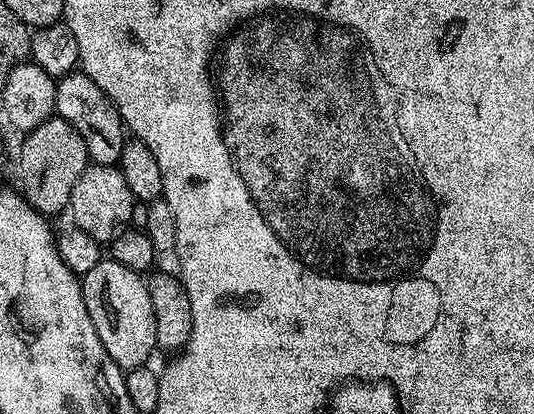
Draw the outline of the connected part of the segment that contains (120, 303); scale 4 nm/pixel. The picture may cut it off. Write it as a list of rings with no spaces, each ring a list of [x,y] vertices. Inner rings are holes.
[[[109,258],[98,261],[92,270],[81,277],[84,306],[88,306],[88,318],[104,342],[104,350],[123,370],[140,368],[151,363],[150,355],[156,352],[156,314],[152,310],[150,285],[139,273],[120,266],[120,262]]]

